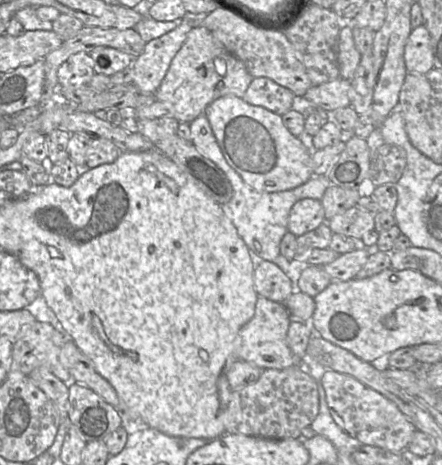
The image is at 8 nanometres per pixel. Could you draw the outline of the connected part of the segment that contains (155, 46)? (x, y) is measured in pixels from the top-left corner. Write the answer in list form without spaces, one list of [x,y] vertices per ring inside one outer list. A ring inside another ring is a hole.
[[[185,17],[179,25],[146,43],[141,55],[132,63],[134,72],[133,84],[144,94],[155,94],[162,83],[170,64],[184,44],[188,33],[199,18]]]

